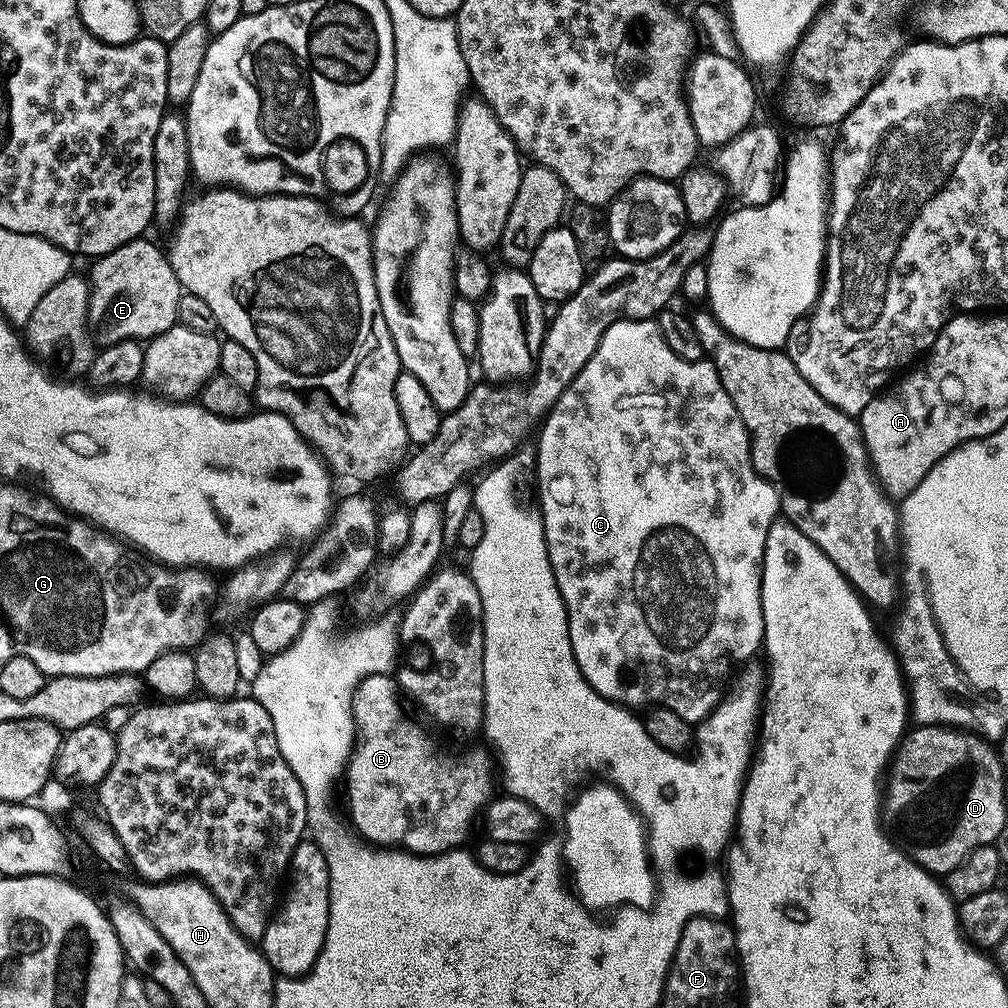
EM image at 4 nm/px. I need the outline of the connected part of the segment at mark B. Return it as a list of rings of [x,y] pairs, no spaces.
[[[374,674],[366,677],[352,695],[352,716],[356,719],[356,743],[352,749],[352,758],[348,761],[346,769],[346,784],[348,780],[348,812],[352,815],[350,824],[353,829],[363,839],[373,842],[378,846],[403,846],[407,851],[414,852],[418,856],[437,856],[440,852],[450,852],[459,849],[468,840],[468,835],[472,832],[472,827],[477,827],[478,813],[493,799],[492,792],[492,764],[494,768],[494,756],[487,747],[468,748],[465,752],[447,752],[440,748],[440,744],[419,724],[416,720],[411,720],[404,713],[404,704],[400,701],[402,689],[397,677],[392,674]]]

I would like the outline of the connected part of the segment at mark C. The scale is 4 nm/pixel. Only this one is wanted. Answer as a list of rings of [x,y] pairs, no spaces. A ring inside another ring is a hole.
[[[655,319],[619,320],[602,334],[598,350],[594,350],[590,362],[582,366],[574,382],[570,382],[551,412],[545,415],[539,432],[540,445],[536,448],[536,484],[540,487],[538,511],[544,522],[544,541],[556,585],[566,606],[570,646],[586,682],[607,700],[632,710],[659,706],[674,710],[674,714],[689,722],[703,720],[721,703],[719,688],[727,682],[732,667],[739,660],[748,660],[756,651],[761,651],[764,619],[760,587],[764,547],[766,534],[770,534],[770,526],[780,512],[780,499],[774,486],[754,470],[748,431],[734,402],[730,402],[730,394],[726,394],[726,386],[722,386],[718,378],[718,370],[711,362],[678,358],[678,354],[666,346],[666,338],[662,338],[662,330]]]

